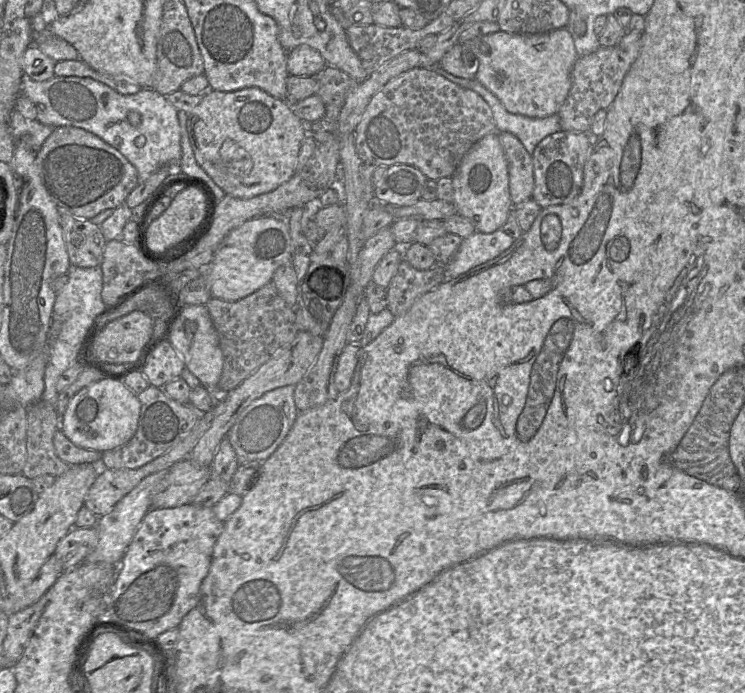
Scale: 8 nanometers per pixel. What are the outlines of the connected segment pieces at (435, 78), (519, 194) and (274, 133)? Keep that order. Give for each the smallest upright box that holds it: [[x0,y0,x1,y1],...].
[[355,67,498,204],[499,132,534,207],[187,87,309,199]]

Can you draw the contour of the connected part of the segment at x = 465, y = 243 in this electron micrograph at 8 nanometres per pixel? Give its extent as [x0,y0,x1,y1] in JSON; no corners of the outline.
[444,229,514,280]

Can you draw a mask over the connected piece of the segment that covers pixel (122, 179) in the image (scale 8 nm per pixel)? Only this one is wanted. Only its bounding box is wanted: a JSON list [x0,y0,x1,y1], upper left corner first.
[36,126,140,220]

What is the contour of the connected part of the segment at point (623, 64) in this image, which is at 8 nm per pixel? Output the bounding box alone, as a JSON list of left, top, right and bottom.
[555,31,641,133]

